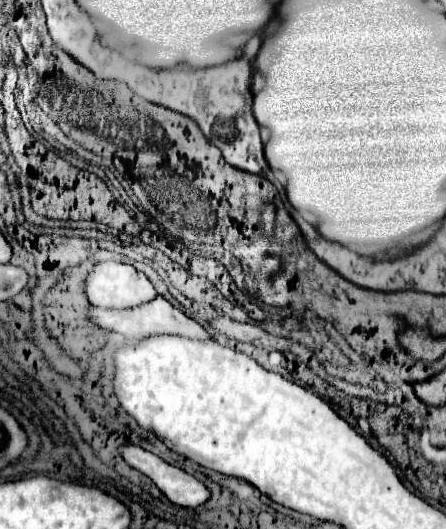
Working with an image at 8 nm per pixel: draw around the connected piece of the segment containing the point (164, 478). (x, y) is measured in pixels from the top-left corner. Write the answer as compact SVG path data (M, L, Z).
M126 446L122 450L122 458L132 468L146 474L166 494L166 498L178 506L196 508L210 498L210 492L202 482L184 470L166 464L156 454L150 454L138 446Z

